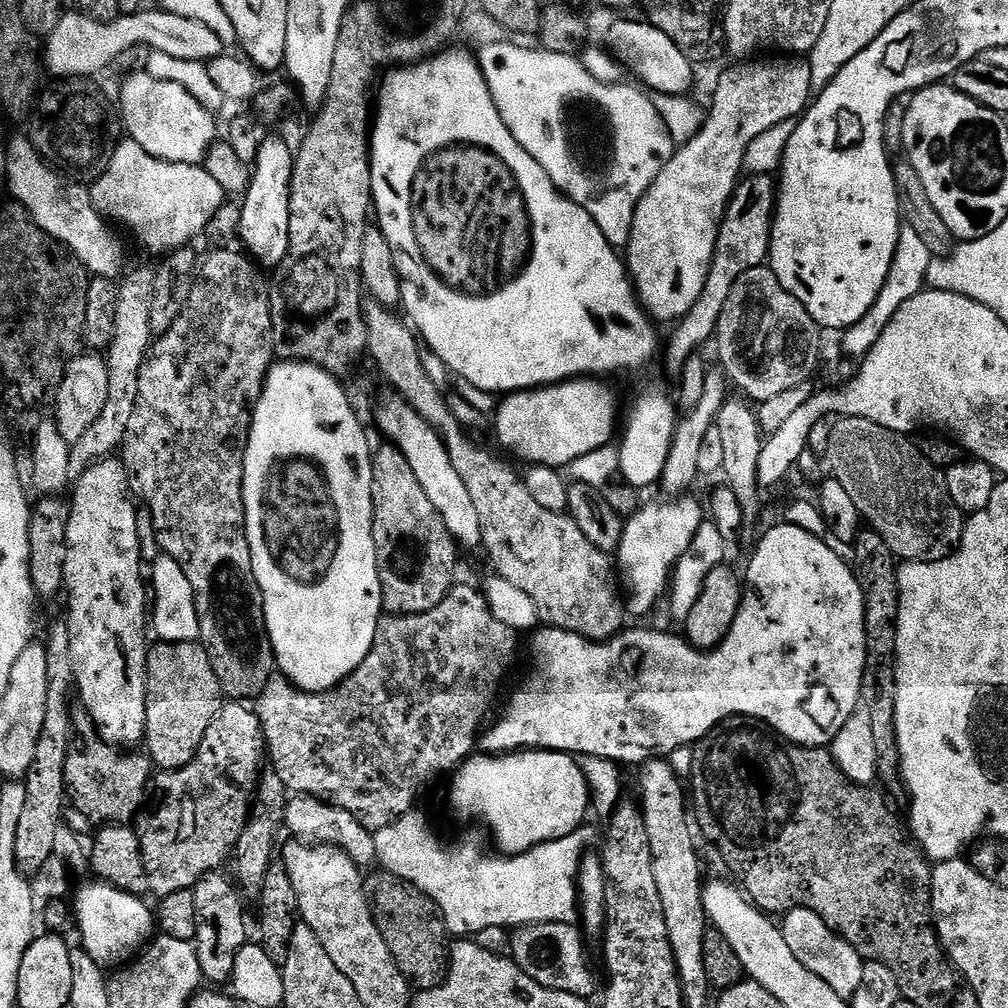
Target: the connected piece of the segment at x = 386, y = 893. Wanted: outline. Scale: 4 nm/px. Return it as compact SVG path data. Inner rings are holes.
M377 871L365 879L364 889L378 930L382 930L390 954L394 954L394 962L398 962L398 970L402 970L417 989L439 988L448 977L450 967L450 933L440 907L418 890L418 886L398 878L393 872Z

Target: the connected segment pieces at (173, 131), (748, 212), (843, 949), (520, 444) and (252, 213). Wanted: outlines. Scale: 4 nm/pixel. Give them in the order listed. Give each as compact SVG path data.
M147 72L127 77L121 85L121 110L127 135L152 157L169 161L172 164L200 164L208 148L215 143L215 115L203 108L202 102L194 97L184 86L174 81L161 81Z
M748 176L737 183L732 201L724 211L718 238L714 246L714 258L708 271L708 281L692 309L675 325L676 333L668 340L668 368L679 373L692 355L701 351L704 343L716 335L716 327L726 307L726 298L734 290L734 282L746 274L746 270L761 267L769 259L772 246L772 222L776 211L777 185L772 176Z
M795 908L783 913L782 931L786 946L790 946L794 958L798 958L798 962L802 962L802 966L806 966L810 974L818 974L818 978L822 978L822 982L826 982L826 986L830 986L834 994L851 1001L858 986L862 986L862 970L866 963L858 950L854 950L854 946L850 946L850 942L843 940L833 928L826 926L826 922L822 922L822 918L814 914L814 910Z
M573 378L558 384L546 384L543 388L526 388L523 392L507 393L497 403L496 440L512 456L525 460L528 466L540 465L557 470L567 469L578 458L613 443L612 435L617 435L616 392L600 378Z
M265 139L260 145L252 168L252 181L239 205L241 210L239 243L257 265L268 270L275 269L277 264L284 261L290 246L290 182L293 159L293 149L288 149L286 141Z

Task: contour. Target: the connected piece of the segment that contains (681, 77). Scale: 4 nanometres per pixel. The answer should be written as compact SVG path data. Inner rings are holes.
M643 19L640 20L614 21L604 36L603 43L607 51L611 53L613 59L619 61L623 69L631 75L633 72L645 89L675 96L691 93L694 71L692 61L686 58L686 54L682 54L682 50L678 50L678 46L674 46L674 42L670 42L670 38L666 38L666 34L662 34L662 30L658 30Z

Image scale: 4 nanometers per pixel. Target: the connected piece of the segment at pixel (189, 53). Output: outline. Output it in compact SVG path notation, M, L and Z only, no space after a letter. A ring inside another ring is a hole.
M72 10L60 19L58 26L54 26L54 30L46 37L42 59L51 63L48 72L54 70L61 78L95 77L99 72L111 69L122 50L130 50L134 46L200 65L207 65L209 60L226 52L226 45L218 38L218 34L194 17L183 17L165 10L141 10L129 16L120 15L114 22L103 24L90 14Z

